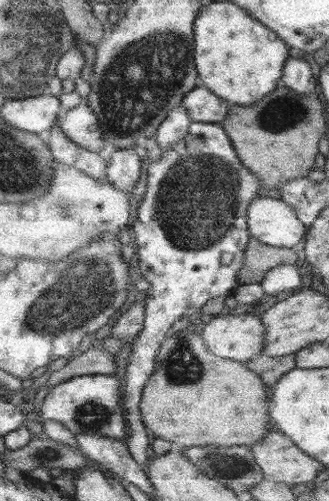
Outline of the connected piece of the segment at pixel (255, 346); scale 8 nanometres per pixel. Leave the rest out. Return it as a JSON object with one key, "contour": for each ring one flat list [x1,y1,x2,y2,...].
{"contour":[[254,313,216,315,200,328,212,353,248,363,265,351,267,325]]}

